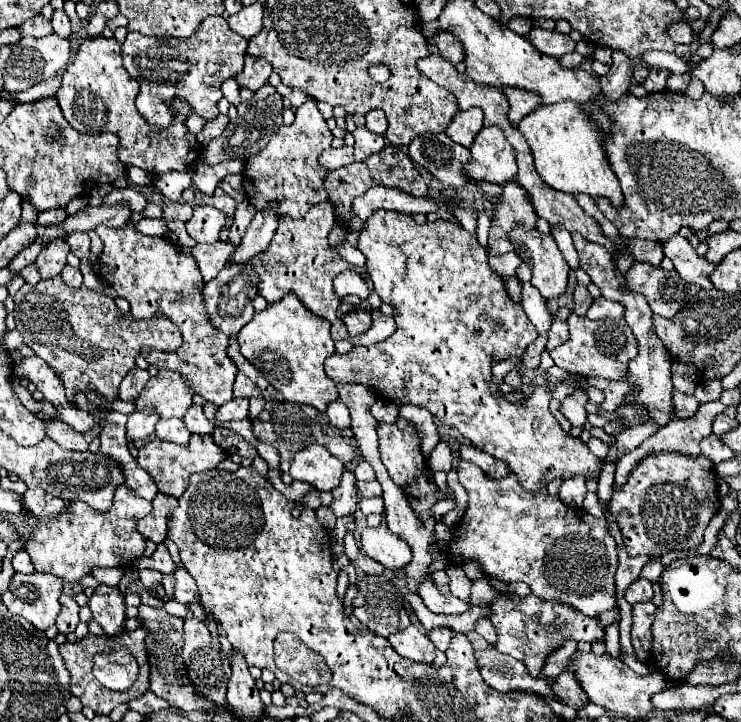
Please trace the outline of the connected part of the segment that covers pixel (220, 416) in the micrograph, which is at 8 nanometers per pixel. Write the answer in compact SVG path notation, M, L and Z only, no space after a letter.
M233 398L229 402L225 402L223 406L217 408L215 412L215 420L217 422L233 422L233 420L243 420L247 418L247 406L249 402L245 398Z

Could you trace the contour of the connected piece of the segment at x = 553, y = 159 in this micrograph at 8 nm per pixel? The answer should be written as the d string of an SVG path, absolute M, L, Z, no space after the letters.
M569 100L535 108L517 128L531 146L539 176L551 188L567 194L583 192L589 196L605 196L613 206L621 206L621 188L605 152L605 136L595 118L581 104Z

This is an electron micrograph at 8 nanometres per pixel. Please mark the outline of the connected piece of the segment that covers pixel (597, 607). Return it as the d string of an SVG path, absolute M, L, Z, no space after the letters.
M459 460L459 482L469 494L469 508L455 528L455 536L447 544L433 542L429 546L431 556L441 556L449 550L449 560L459 564L477 562L487 578L501 582L525 582L535 596L541 600L555 600L567 606L573 606L581 614L595 618L605 610L615 608L615 570L617 570L617 546L613 536L605 528L605 518L595 518L583 508L565 506L559 498L551 498L547 492L529 494L519 486L515 474L505 476L503 480L491 480L479 470L479 466Z

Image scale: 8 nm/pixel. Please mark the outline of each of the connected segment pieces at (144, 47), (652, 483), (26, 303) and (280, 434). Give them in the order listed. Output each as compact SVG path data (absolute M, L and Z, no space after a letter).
M207 16L201 20L195 34L185 40L153 38L139 32L129 32L121 54L125 70L139 82L139 94L135 98L139 114L155 130L163 130L175 118L175 110L171 106L175 98L187 102L187 106L205 120L211 120L219 114L217 100L223 96L221 84L243 68L247 40L231 32L223 16Z
M659 454L649 456L631 472L627 488L613 492L611 496L611 514L617 518L625 550L629 556L663 556L665 552L679 552L679 550L693 550L703 544L703 532L709 524L709 520L719 510L719 496L717 496L717 484L715 484L715 468L705 456L697 456L697 460L691 460L687 456L675 456L675 454Z
M61 276L41 280L33 286L23 284L15 294L15 320L23 342L55 370L71 402L75 402L75 390L101 392L103 398L113 400L121 380L135 368L141 348L175 352L183 344L181 332L165 316L151 320L121 318L113 298L93 292L87 286L71 288Z
M231 336L231 348L227 352L235 360L237 368L245 376L249 376L257 384L257 388L261 390L261 394L265 396L265 410L253 420L253 434L255 434L255 438L259 442L267 442L267 444L271 444L271 446L275 446L279 450L279 454L281 454L281 472L289 472L293 456L301 448L305 448L309 444L321 444L321 446L325 446L329 452L333 452L345 464L355 458L353 446L343 440L341 432L335 426L329 424L329 420L327 420L327 416L323 412L319 412L317 408L311 408L307 404L295 404L295 402L283 400L283 396L267 382L267 378L257 368L253 368L247 360L243 360L243 356L239 352L239 344L235 344L235 336Z

